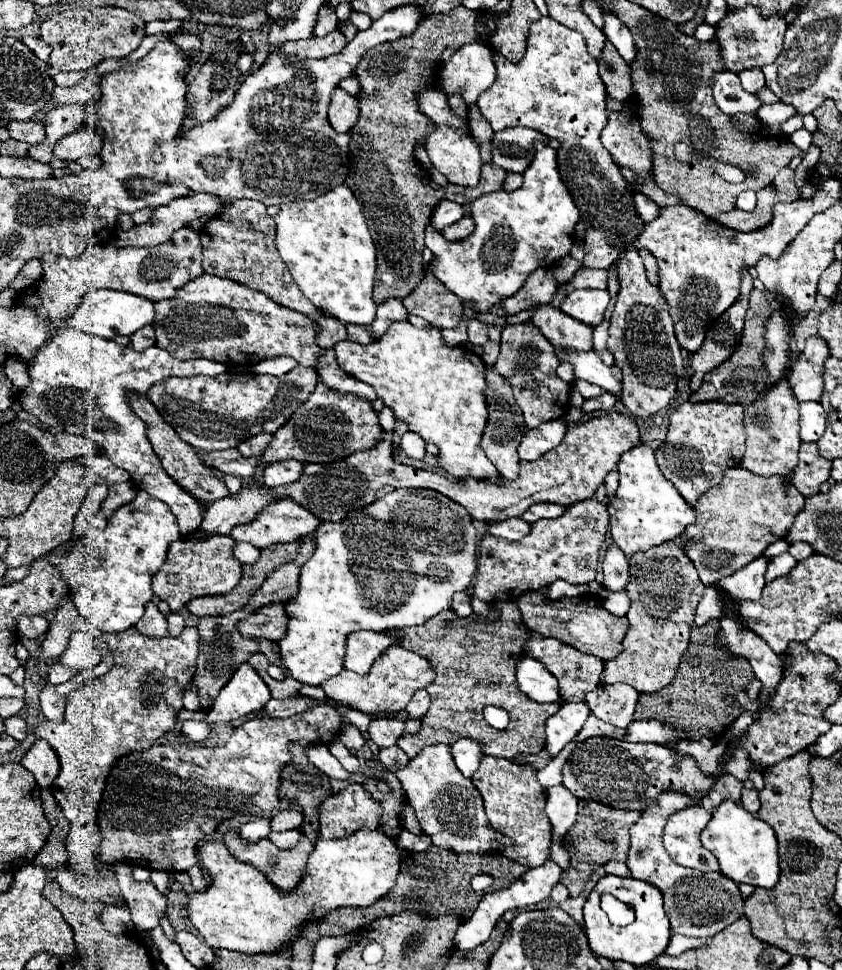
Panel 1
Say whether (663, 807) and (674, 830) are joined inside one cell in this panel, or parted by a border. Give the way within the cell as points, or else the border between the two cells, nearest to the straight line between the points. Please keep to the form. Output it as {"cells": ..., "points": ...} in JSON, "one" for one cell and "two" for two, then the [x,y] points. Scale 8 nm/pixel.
{"cells":"two","points":[[700,803],[674,812],[668,818],[668,823],[664,826],[663,831],[663,845],[666,852],[680,866],[688,868]]}

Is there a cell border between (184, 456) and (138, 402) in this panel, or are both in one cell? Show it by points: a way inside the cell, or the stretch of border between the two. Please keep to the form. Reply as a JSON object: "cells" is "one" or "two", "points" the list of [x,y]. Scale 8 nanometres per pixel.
{"cells":"one","points":[[143,414]]}

